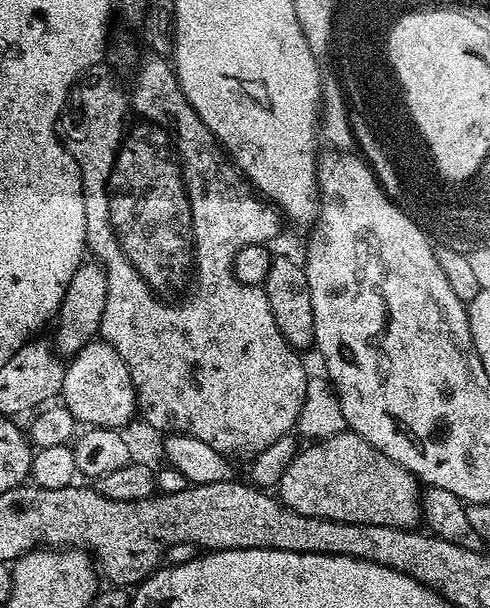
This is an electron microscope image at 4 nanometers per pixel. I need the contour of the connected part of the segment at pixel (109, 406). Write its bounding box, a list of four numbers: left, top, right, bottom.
[60,337,140,429]

